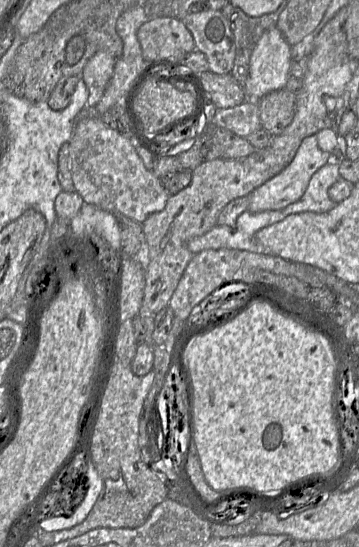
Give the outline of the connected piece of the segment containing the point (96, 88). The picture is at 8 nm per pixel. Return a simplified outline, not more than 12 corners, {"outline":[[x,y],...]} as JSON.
{"outline":[[99,51],[81,78],[95,109],[112,78],[114,59]]}

